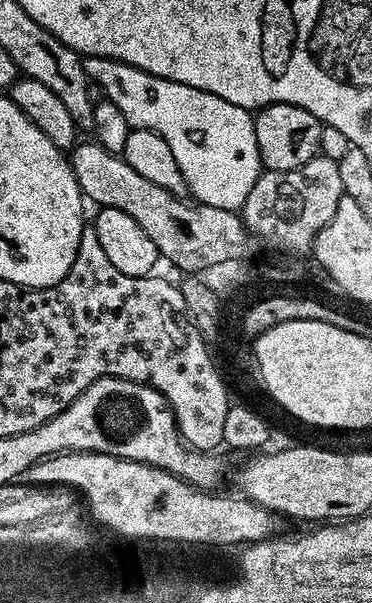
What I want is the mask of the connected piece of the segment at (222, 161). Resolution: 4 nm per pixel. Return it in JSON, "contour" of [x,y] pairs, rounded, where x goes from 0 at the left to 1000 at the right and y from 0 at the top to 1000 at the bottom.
{"contour":[[[234,93],[220,108],[234,133],[261,144],[263,139],[274,144],[272,158],[323,181],[323,189],[333,189],[352,214],[409,216],[430,222],[441,235],[452,235],[452,244],[473,262],[473,275],[484,275],[484,289],[495,289],[500,297],[508,323],[530,337],[581,342],[616,352],[648,347],[651,337],[667,328],[677,308],[707,284],[699,249],[688,242],[688,209],[675,181],[624,176],[624,169],[602,169],[602,163],[581,163],[581,156],[559,156],[548,149],[527,149],[484,136],[411,126],[320,100]]]}

